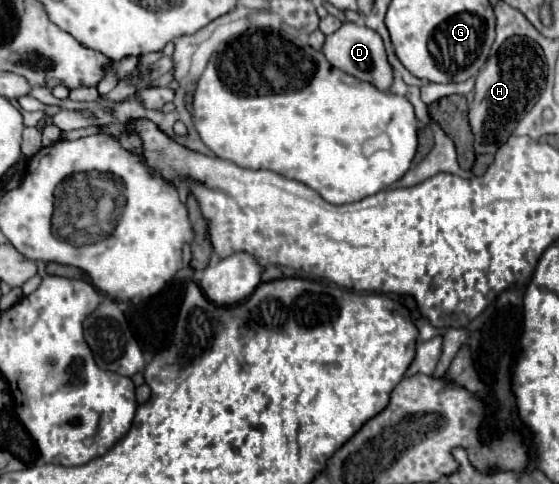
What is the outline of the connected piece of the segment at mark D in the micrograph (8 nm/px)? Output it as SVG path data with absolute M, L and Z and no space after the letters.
M345 21L335 33L327 35L321 51L335 67L345 71L347 75L353 75L353 77L357 77L361 81L367 81L367 83L375 85L381 91L387 91L391 87L391 83L393 83L393 71L391 71L391 65L387 61L383 41L379 39L379 35L375 31L367 29L365 25Z

